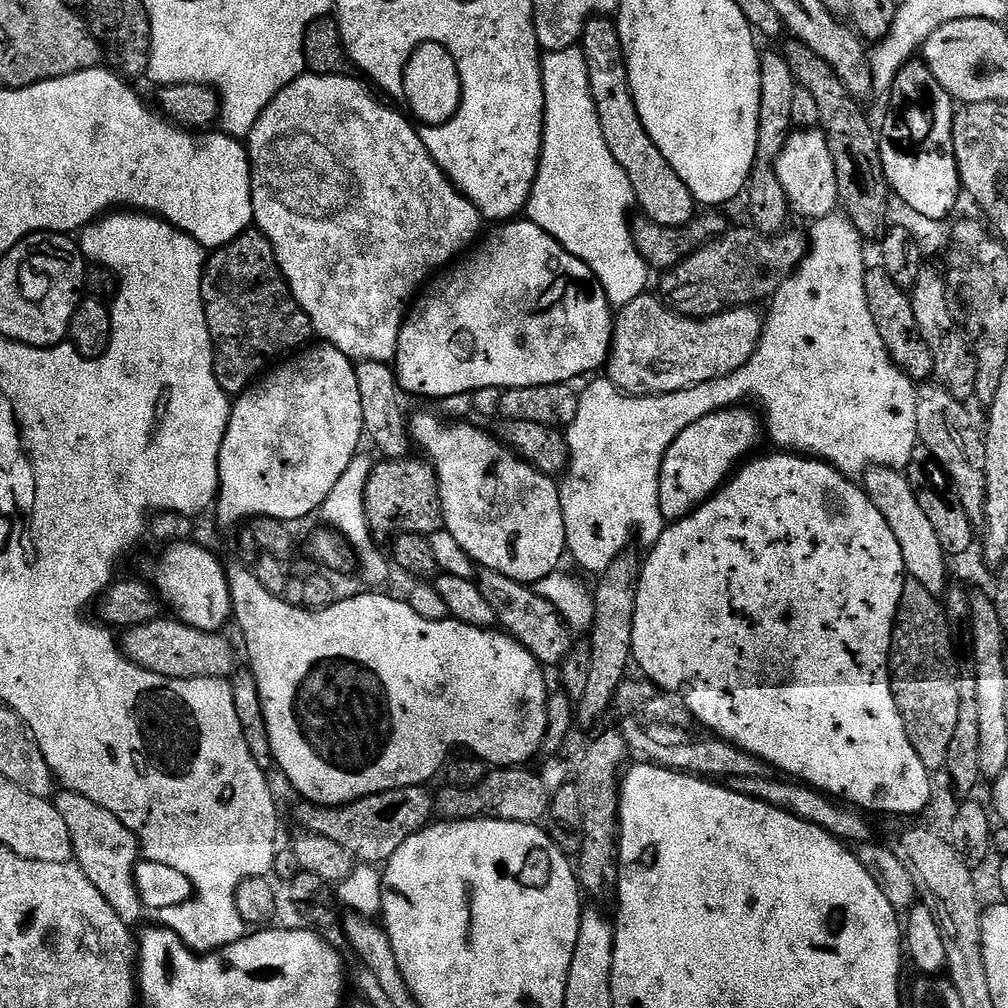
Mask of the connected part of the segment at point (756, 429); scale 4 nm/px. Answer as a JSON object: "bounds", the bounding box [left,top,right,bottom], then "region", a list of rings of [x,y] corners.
{"bounds":[660,406,760,517],"region":[[[737,406],[710,414],[682,430],[682,434],[672,443],[667,456],[664,457],[664,471],[660,474],[661,503],[669,517],[690,516],[704,501],[712,499],[725,487],[726,481],[733,475],[737,465],[749,455],[747,452],[759,442],[760,424],[756,421],[755,414],[747,412],[746,409],[747,407]]]}

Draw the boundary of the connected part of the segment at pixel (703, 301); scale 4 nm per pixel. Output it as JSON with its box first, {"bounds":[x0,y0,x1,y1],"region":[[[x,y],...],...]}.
{"bounds":[672,227,810,318],"region":[[[755,227],[736,228],[725,231],[719,238],[698,248],[686,260],[677,264],[674,269],[676,275],[676,289],[672,296],[675,307],[684,315],[693,318],[707,318],[716,316],[720,312],[728,312],[732,308],[747,308],[755,305],[755,300],[771,301],[776,291],[791,279],[804,263],[804,257],[808,255],[810,240],[807,235],[800,232],[785,231],[783,234],[765,234]]]}

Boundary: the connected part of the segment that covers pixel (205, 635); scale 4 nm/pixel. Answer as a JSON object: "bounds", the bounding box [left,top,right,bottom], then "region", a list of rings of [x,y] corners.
{"bounds":[127,618,236,681],"region":[[[161,618],[149,624],[137,624],[127,629],[128,644],[137,652],[135,655],[153,672],[161,672],[163,676],[175,680],[210,678],[223,681],[228,678],[236,668],[236,648],[224,634],[207,632],[183,624],[179,618],[171,619]]]}

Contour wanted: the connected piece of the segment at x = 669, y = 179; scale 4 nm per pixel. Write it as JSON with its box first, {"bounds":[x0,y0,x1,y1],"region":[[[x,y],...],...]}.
{"bounds":[582,26,697,228],"region":[[[595,26],[589,27],[582,39],[584,55],[592,65],[592,92],[595,94],[600,110],[600,120],[603,122],[604,133],[608,145],[616,161],[623,164],[625,169],[634,171],[634,188],[638,200],[644,203],[646,211],[657,216],[659,223],[667,228],[682,228],[693,223],[697,215],[697,201],[694,199],[689,185],[676,177],[676,172],[664,161],[662,153],[656,149],[657,141],[650,135],[641,116],[637,111],[636,100],[639,93],[630,87],[630,76],[627,71],[620,69],[620,63],[625,63],[626,48],[620,45],[620,36],[616,32],[599,32]]]}

